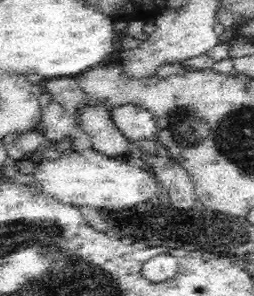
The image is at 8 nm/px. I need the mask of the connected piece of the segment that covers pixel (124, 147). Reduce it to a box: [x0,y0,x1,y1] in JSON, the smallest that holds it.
[76,106,131,159]

